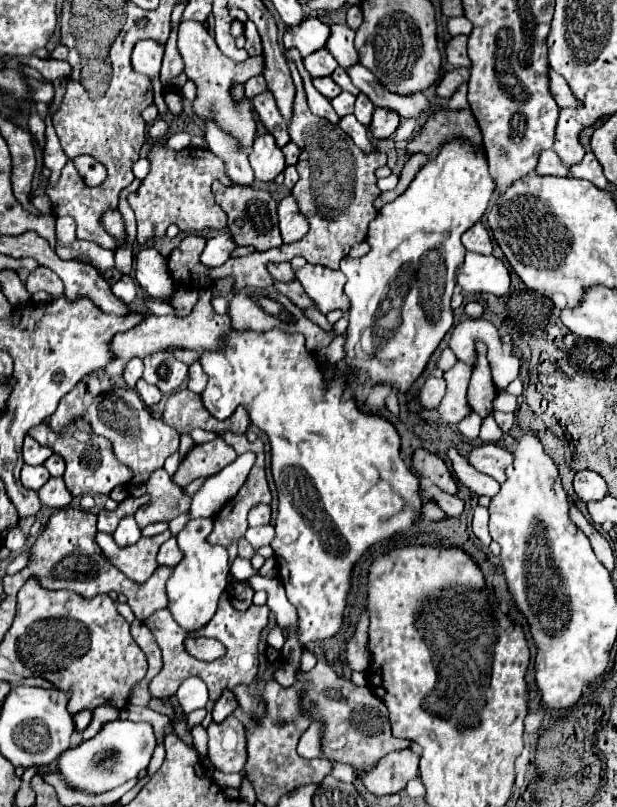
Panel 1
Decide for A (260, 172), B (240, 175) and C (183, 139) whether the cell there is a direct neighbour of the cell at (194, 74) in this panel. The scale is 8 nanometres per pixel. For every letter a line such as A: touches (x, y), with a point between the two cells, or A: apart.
A: touches (253, 142)
B: touches (227, 132)
C: apart

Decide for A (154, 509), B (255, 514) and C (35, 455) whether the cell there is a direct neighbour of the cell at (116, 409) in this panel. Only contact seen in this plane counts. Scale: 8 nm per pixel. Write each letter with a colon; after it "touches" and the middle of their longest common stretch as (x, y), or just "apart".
A: touches (151, 474)
B: apart
C: apart

